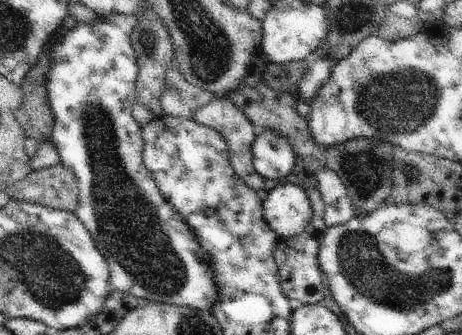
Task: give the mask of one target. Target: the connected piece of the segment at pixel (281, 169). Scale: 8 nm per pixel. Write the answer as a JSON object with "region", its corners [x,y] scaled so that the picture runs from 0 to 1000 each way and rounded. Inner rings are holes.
{"region":[[[571,385],[545,433],[545,484],[571,534],[602,540],[626,522],[639,493],[641,457],[623,418],[604,394]]]}

